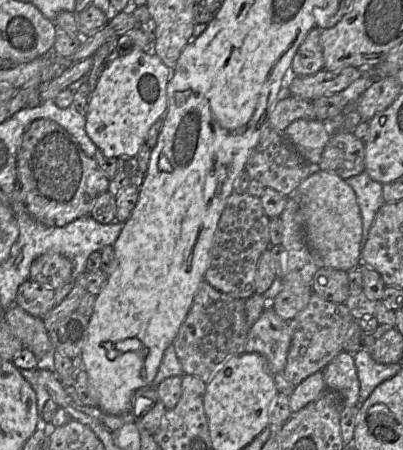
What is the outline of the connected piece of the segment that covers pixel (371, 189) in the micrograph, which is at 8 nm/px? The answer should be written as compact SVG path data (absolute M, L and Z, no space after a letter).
M366 171L345 180L354 190L362 217L362 249L368 239L376 213L385 201L382 194L383 184L374 181Z

